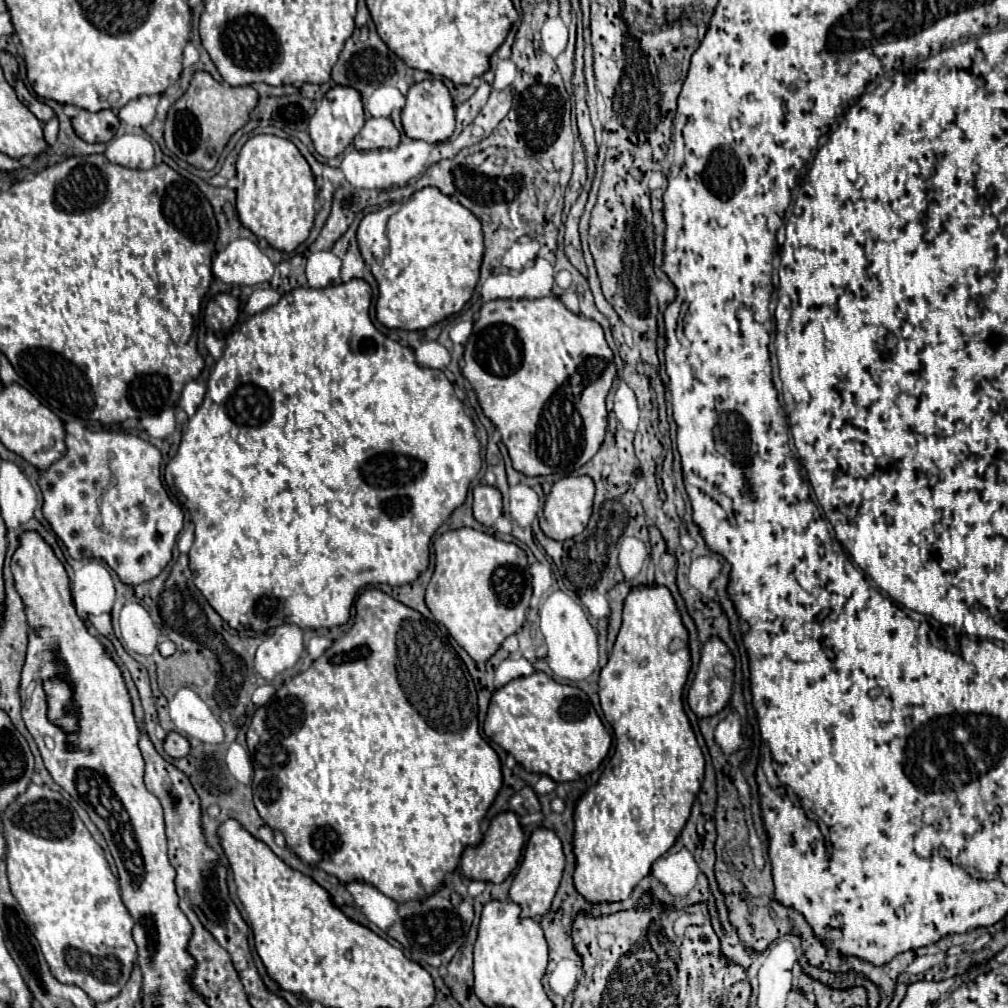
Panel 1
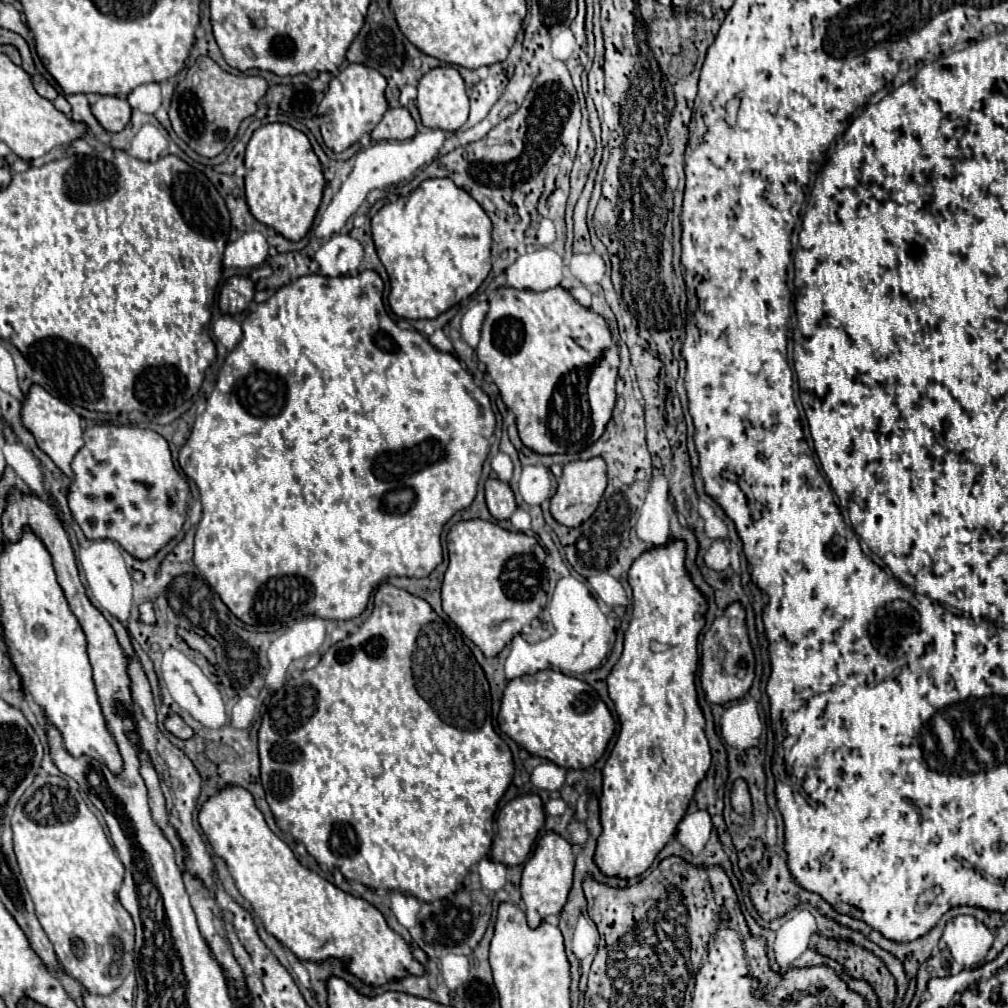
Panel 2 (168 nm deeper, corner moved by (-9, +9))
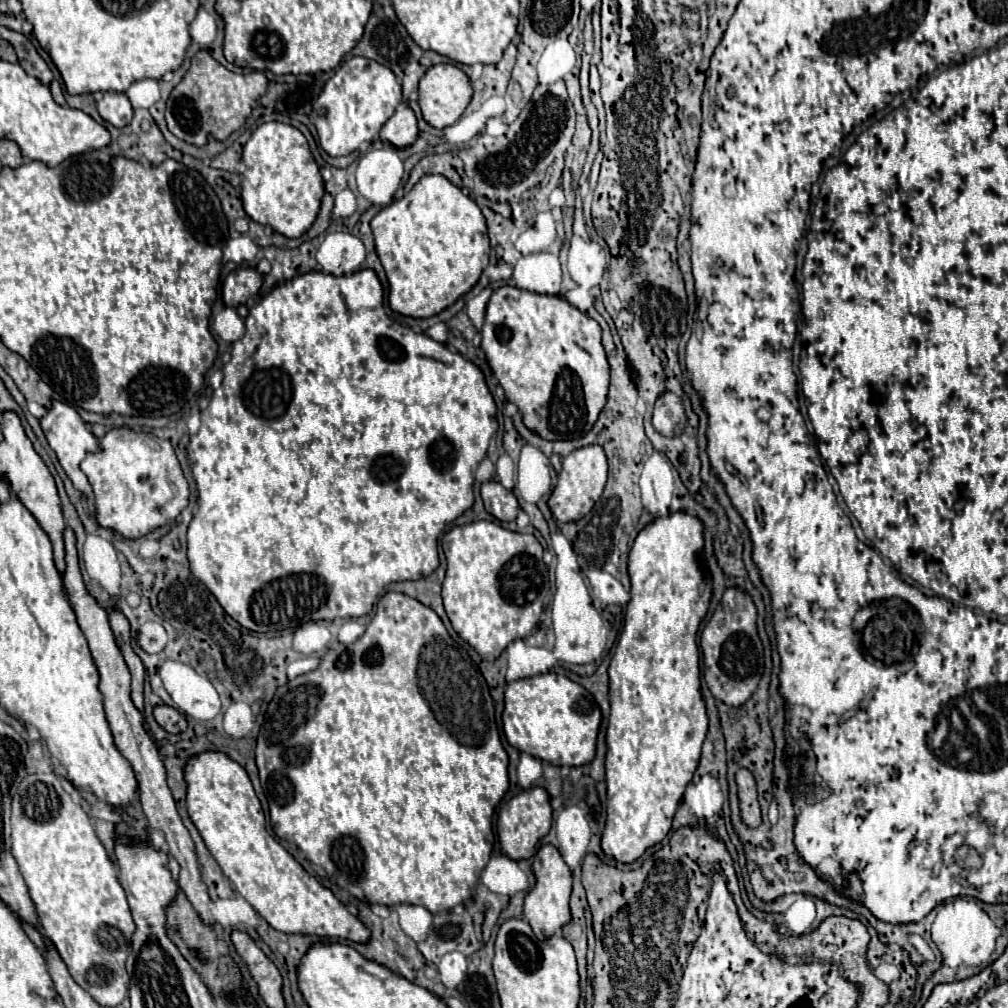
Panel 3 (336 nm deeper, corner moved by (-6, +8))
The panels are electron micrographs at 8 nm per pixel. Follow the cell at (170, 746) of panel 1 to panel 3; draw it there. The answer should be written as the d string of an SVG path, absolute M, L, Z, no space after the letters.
M159 704L159 706L155 706L153 716L155 716L157 724L159 724L161 728L165 728L167 732L171 732L171 734L183 732L183 730L187 728L187 720L185 720L185 716L183 716L179 710L175 710L175 708L167 706L167 704Z

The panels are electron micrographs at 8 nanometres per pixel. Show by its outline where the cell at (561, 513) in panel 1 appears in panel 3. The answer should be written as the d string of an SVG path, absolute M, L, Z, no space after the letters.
M589 444L573 450L563 458L563 468L559 472L559 482L549 498L549 508L559 522L575 522L583 518L595 502L601 498L607 482L607 456L599 444Z

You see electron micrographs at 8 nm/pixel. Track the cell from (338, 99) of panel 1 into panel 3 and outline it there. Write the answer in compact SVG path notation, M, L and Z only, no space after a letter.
M353 56L345 60L333 78L327 80L321 96L313 104L311 122L317 128L319 144L329 156L345 156L355 152L363 142L373 142L381 126L393 116L401 102L401 84L397 76L363 56Z

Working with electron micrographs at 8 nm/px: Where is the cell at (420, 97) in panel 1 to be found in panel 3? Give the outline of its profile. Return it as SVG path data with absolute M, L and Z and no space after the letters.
M435 64L425 72L425 76L419 82L419 106L421 106L423 118L435 128L447 128L455 124L465 112L471 96L473 96L471 82L467 74L455 64Z

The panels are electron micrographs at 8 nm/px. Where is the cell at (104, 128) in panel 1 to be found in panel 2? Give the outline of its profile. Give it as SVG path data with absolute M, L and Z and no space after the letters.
M104 95L92 105L92 115L98 119L98 123L110 131L118 133L124 129L124 125L130 121L130 105L122 97L110 97Z

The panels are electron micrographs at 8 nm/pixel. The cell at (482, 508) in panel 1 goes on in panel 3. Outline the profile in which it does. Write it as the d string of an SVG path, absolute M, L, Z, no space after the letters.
M497 480L485 482L481 486L481 498L485 502L485 510L493 514L499 522L513 522L519 514L519 504L515 494L503 488Z

